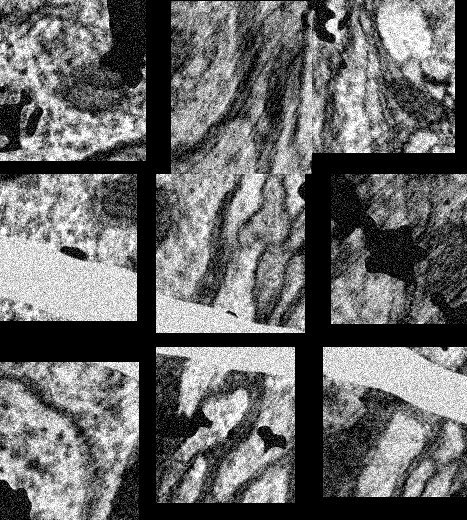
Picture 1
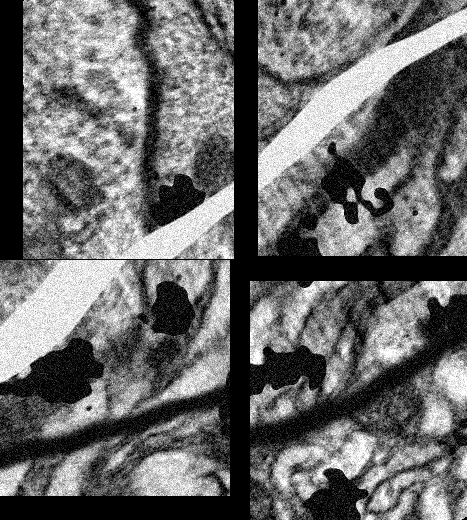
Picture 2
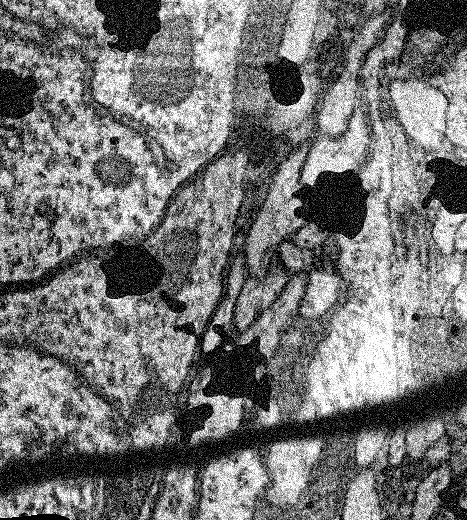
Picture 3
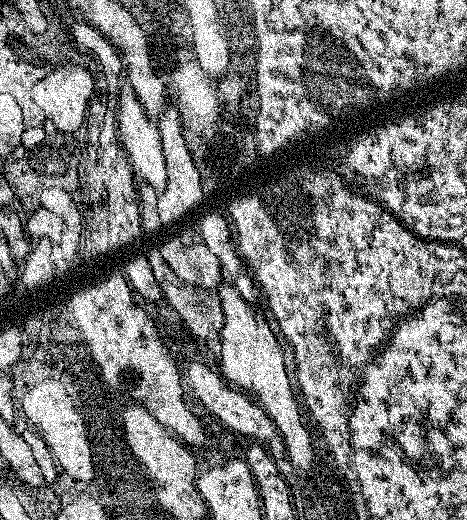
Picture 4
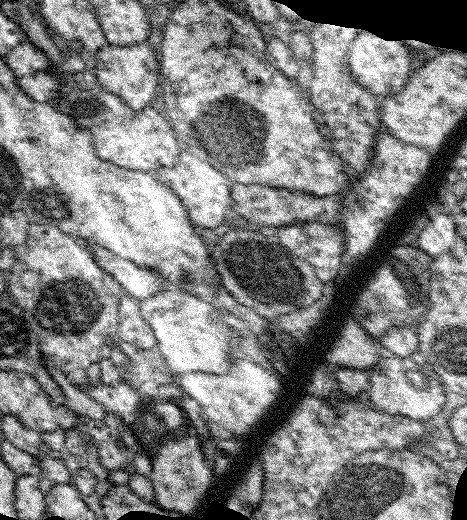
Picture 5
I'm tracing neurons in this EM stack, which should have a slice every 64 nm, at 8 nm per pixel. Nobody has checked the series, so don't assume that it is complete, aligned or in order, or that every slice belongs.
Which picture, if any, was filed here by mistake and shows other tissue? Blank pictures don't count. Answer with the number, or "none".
5

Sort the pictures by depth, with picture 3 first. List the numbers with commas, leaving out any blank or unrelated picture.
3, 4, 2, 1

